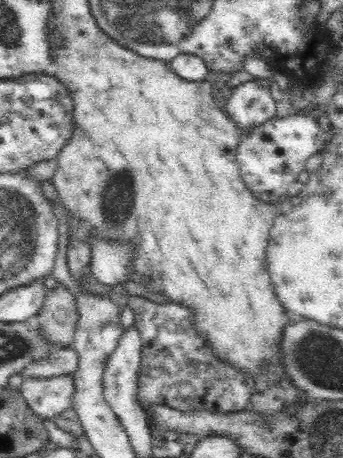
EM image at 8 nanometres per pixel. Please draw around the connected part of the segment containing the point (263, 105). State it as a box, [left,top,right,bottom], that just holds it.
[223,80,276,128]

